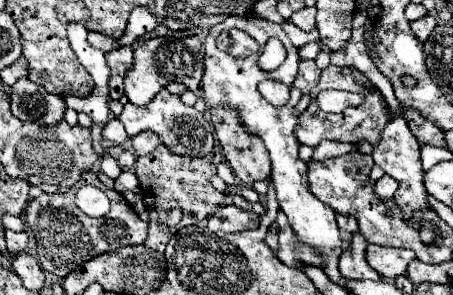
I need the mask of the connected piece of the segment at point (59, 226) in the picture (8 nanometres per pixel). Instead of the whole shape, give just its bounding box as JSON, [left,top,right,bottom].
[26,171,148,277]

